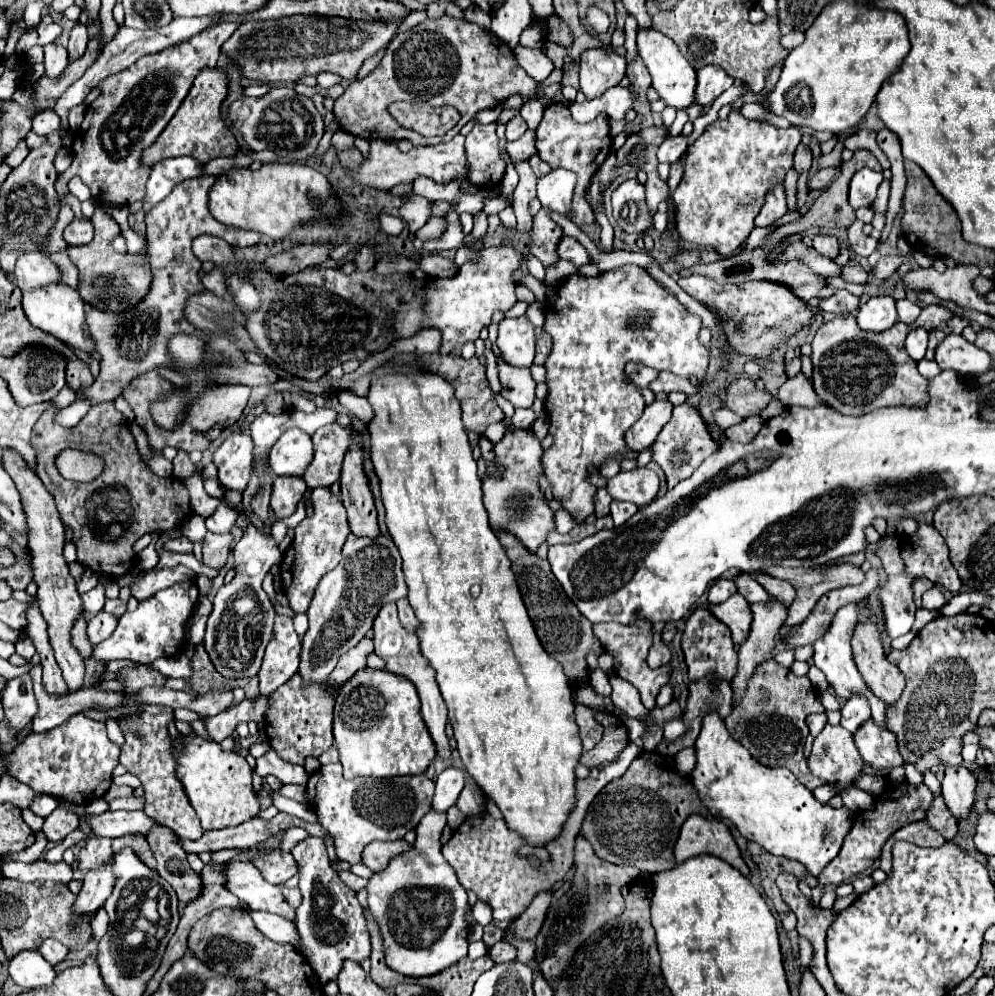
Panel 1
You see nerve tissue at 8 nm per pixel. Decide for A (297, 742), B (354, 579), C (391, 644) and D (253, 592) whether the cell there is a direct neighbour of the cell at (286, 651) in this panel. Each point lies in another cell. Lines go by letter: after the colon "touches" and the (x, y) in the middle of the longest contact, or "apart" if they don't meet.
A: touches (281, 685)
B: touches (299, 655)
C: apart
D: touches (266, 644)

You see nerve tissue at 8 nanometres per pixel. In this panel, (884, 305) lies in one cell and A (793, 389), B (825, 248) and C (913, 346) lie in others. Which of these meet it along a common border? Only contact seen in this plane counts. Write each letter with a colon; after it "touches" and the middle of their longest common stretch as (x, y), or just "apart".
A: apart
B: apart
C: apart

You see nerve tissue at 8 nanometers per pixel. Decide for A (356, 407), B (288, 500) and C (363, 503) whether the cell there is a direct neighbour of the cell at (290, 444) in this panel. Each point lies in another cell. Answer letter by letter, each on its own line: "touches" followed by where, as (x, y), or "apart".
A: apart
B: touches (288, 476)
C: apart

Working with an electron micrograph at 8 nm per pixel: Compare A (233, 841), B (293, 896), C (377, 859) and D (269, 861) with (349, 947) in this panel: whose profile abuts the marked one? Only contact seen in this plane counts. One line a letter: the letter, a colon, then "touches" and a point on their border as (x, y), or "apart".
A: touches (315, 836)
B: touches (302, 897)
C: apart
D: touches (295, 862)

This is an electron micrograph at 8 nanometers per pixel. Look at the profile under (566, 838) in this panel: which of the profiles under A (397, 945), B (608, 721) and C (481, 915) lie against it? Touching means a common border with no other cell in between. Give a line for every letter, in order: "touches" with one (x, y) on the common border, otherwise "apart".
A: touches (453, 868)
B: touches (611, 760)
C: touches (489, 906)

